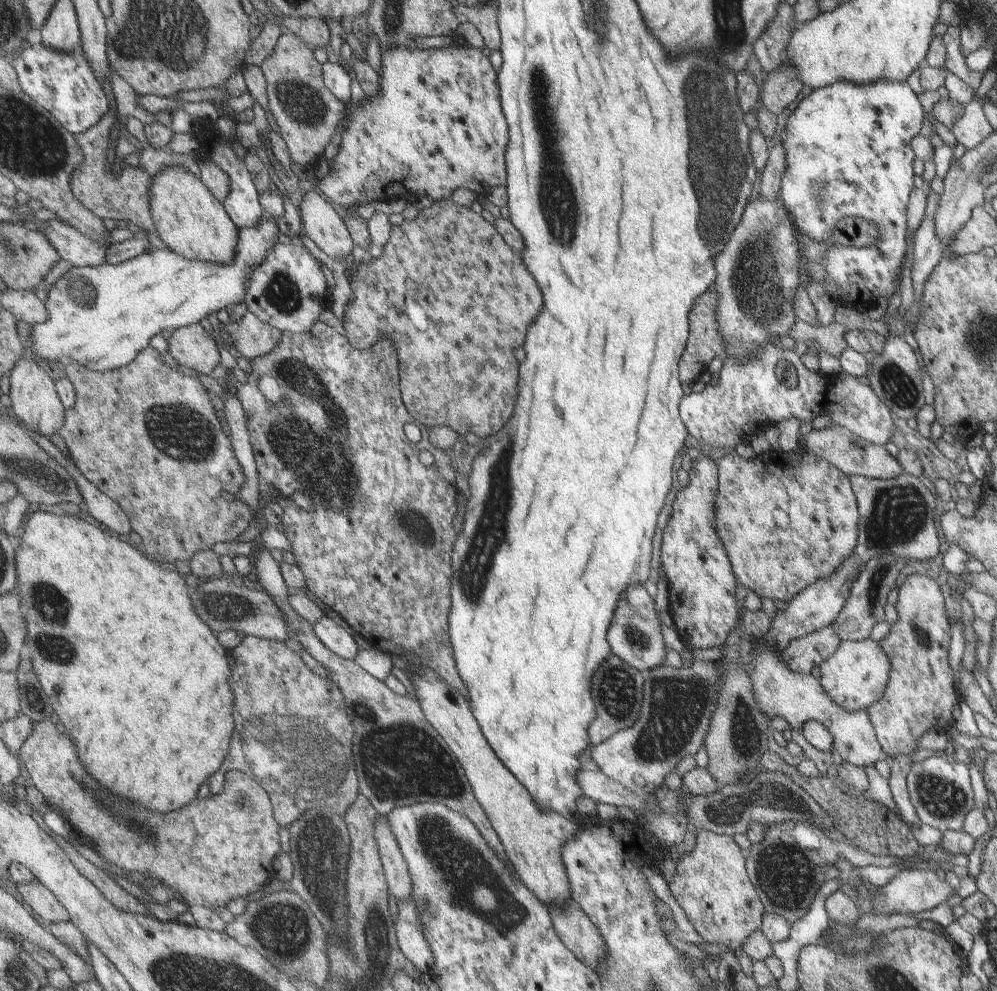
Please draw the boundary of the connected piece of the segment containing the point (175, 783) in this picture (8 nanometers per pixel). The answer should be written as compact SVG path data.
M34 510L27 516L24 533L19 547L16 549L16 575L18 585L16 590L25 612L28 633L26 636L26 653L32 663L32 668L42 690L48 696L53 711L58 715L67 734L75 742L78 757L81 759L85 770L96 780L103 784L107 790L113 790L125 800L137 800L147 810L169 814L173 810L183 809L196 800L203 782L208 782L214 774L221 770L223 760L229 754L231 734L236 720L234 706L236 696L234 690L229 688L229 658L217 636L211 628L197 616L191 606L193 590L187 587L185 580L175 570L165 570L163 566L155 564L149 556L139 552L135 546L123 544L111 530L103 530L91 522L85 522L73 515L57 515L42 510Z

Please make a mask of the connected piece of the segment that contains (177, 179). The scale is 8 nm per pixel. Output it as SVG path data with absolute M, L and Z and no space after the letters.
M183 167L165 170L152 179L152 215L167 247L190 261L233 265L238 256L240 230L207 185Z

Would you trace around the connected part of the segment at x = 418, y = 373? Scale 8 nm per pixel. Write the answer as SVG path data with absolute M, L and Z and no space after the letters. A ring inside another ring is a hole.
M451 199L433 201L415 218L403 219L400 226L390 227L381 256L356 263L353 274L351 300L344 314L346 337L360 351L371 349L382 339L392 344L398 361L401 399L414 423L427 429L447 427L460 437L473 432L483 439L497 432L513 412L517 386L513 350L523 344L525 328L541 308L541 294L523 268L521 258L509 250L495 227L469 207L457 205Z

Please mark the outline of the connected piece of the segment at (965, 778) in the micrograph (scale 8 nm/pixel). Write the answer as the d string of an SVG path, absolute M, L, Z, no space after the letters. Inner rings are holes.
M935 753L919 763L911 763L906 785L909 800L921 823L941 832L962 830L964 819L973 808L973 792L967 766L963 766L961 761L944 753Z

